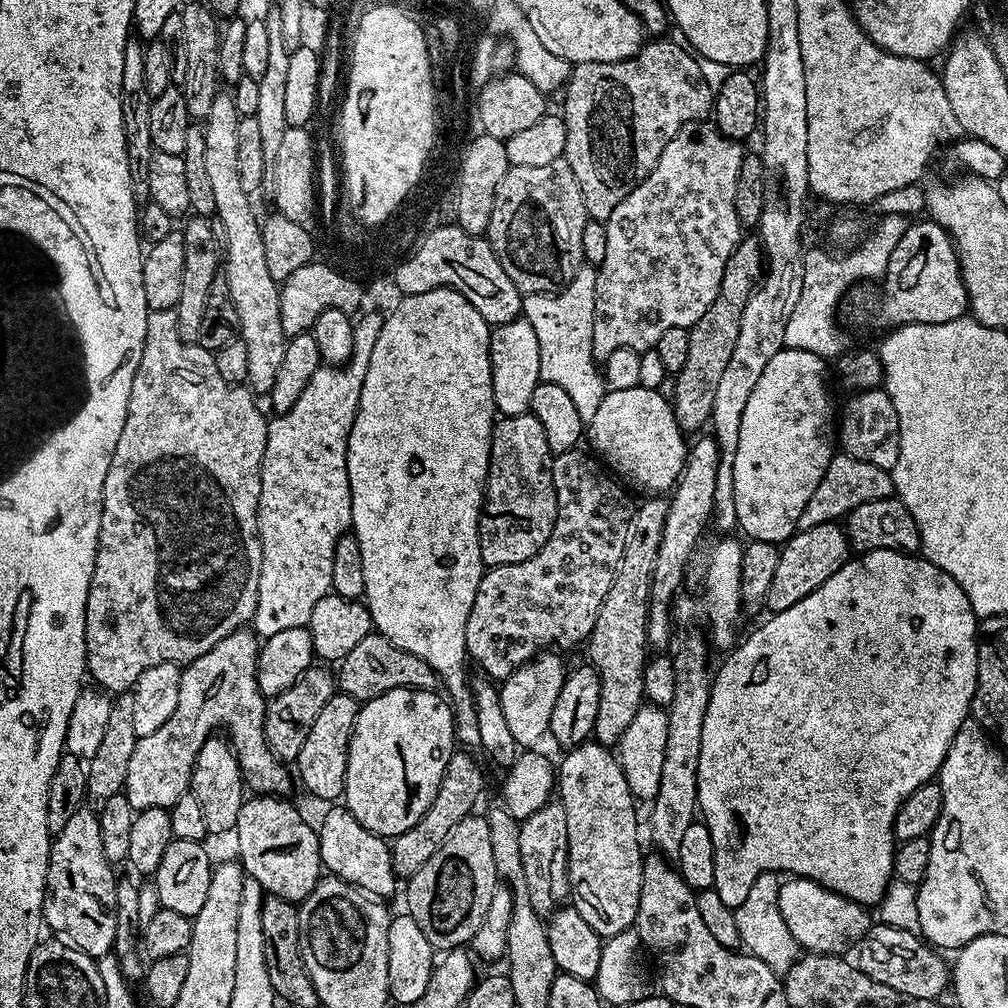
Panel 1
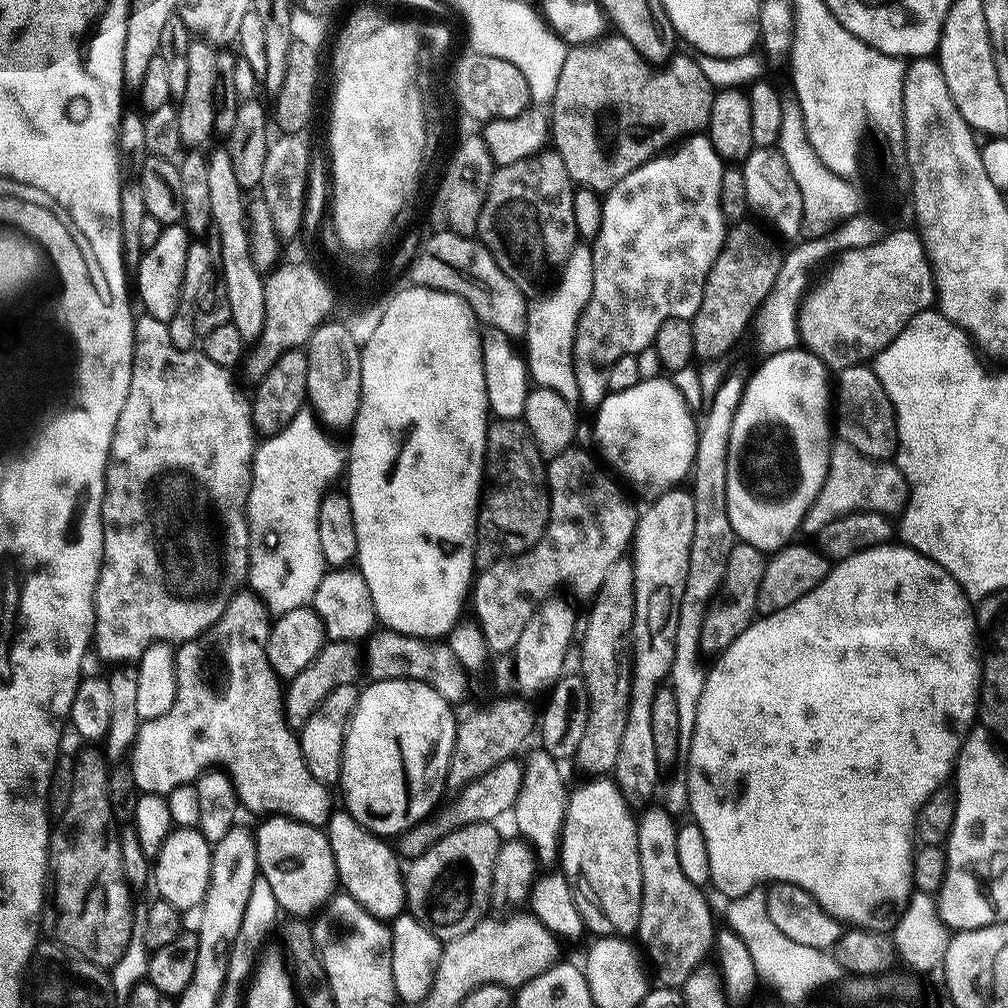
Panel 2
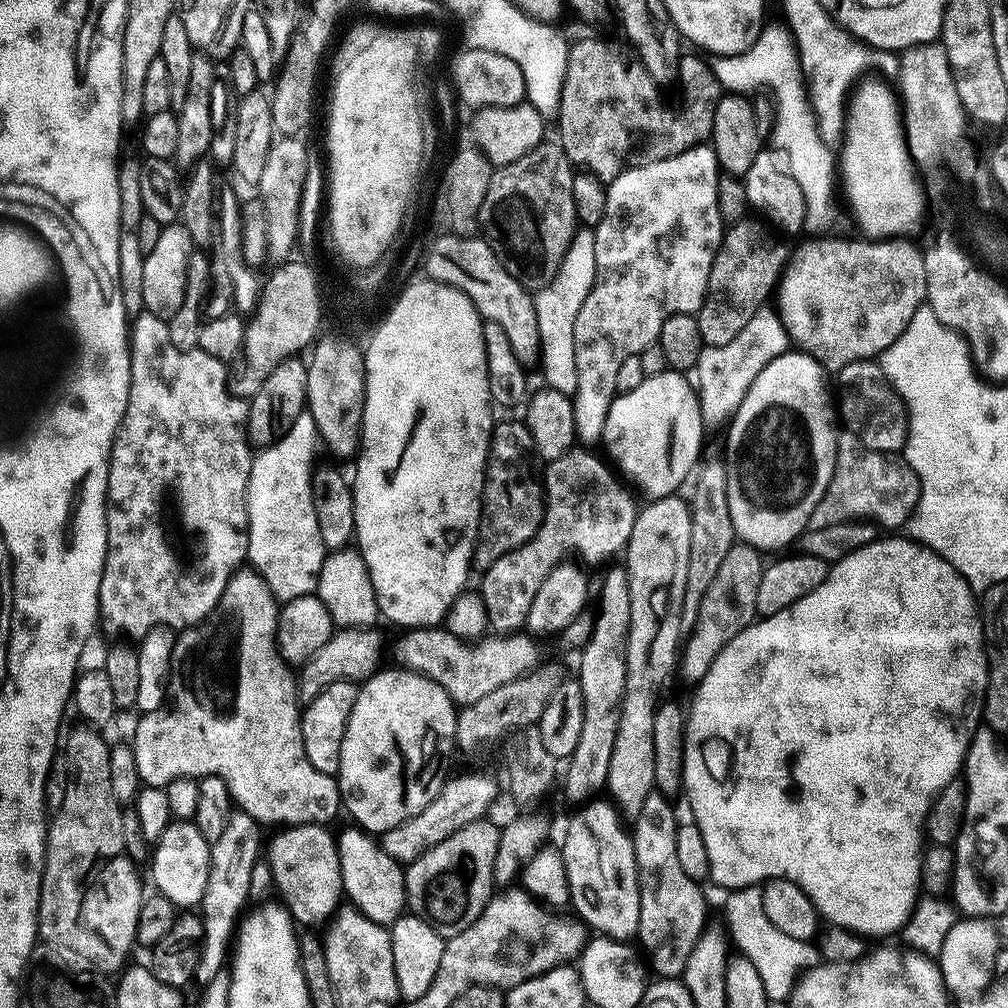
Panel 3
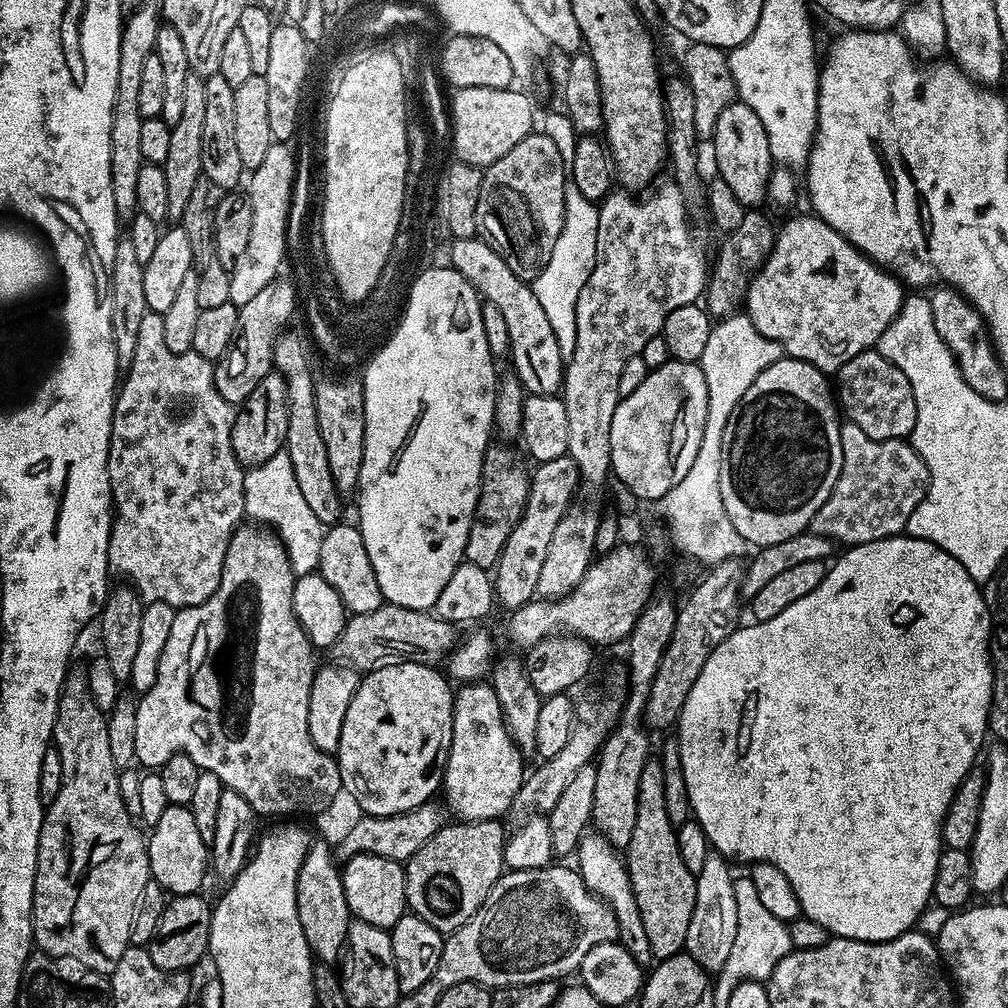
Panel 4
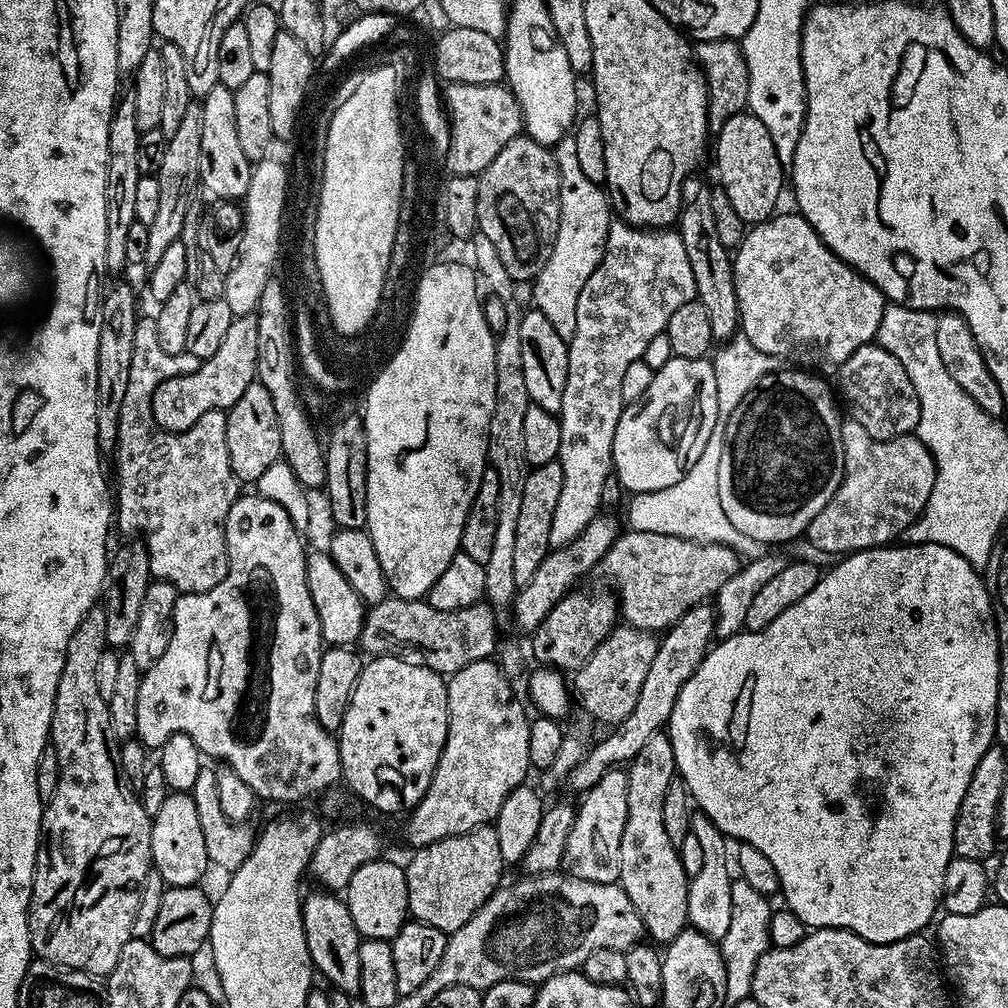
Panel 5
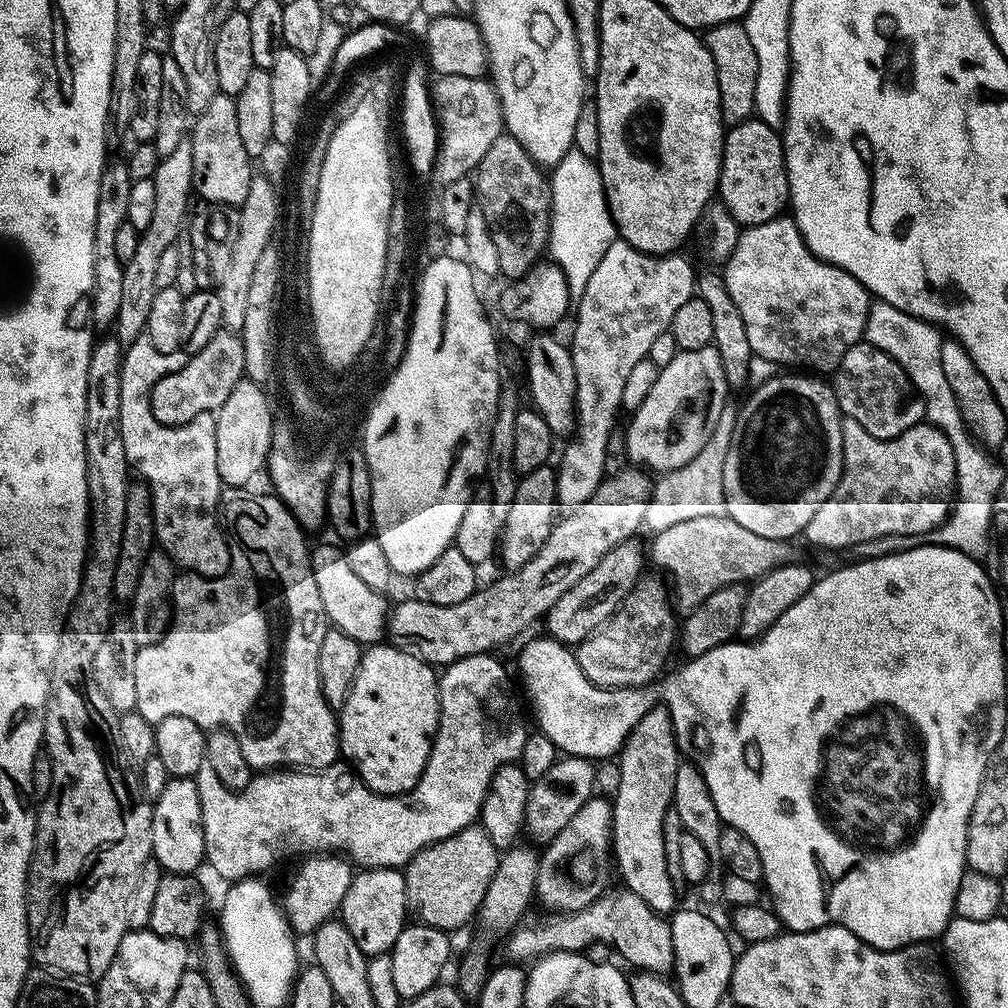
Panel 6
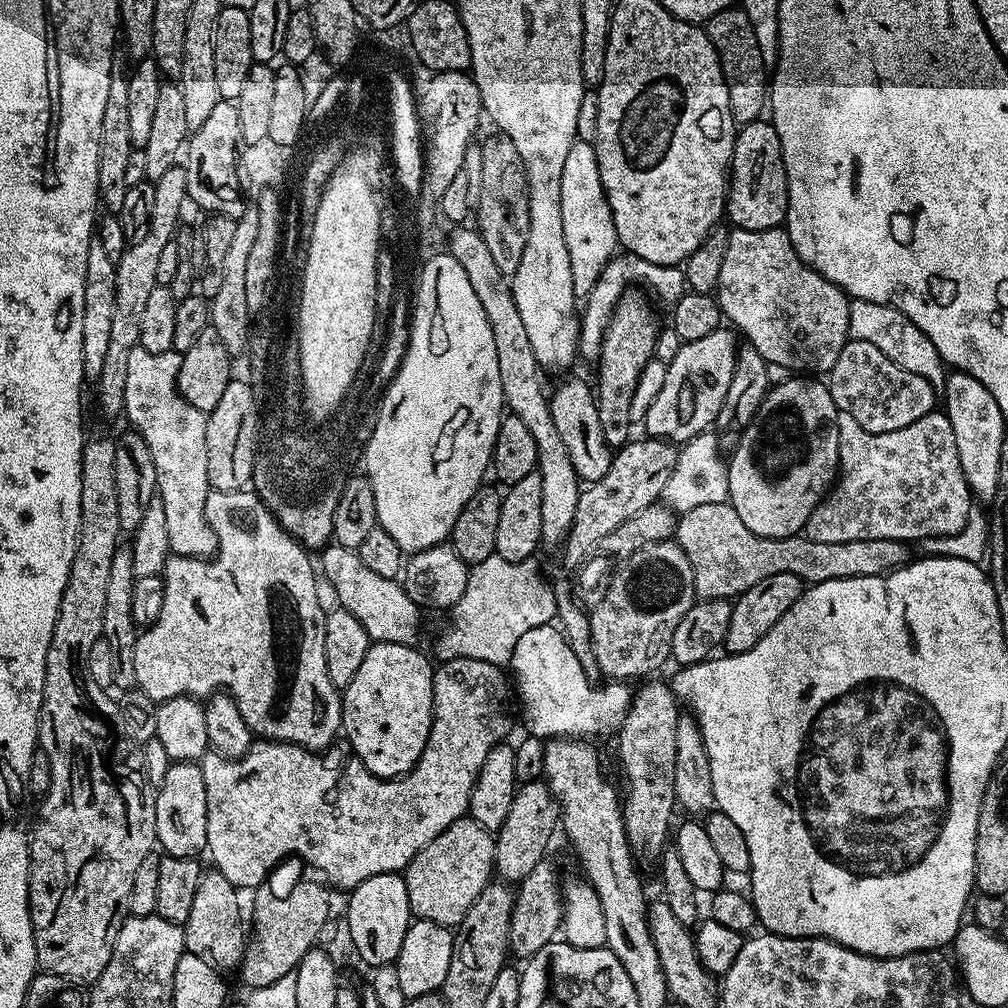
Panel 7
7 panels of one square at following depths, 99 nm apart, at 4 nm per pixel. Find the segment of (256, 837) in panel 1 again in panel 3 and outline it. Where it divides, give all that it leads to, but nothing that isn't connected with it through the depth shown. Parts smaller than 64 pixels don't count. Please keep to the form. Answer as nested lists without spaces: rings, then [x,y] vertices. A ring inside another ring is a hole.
[[[298,824],[285,827],[272,841],[267,841],[266,856],[268,852],[268,864],[272,867],[272,874],[276,878],[276,886],[280,890],[282,903],[287,908],[293,921],[297,925],[316,926],[331,921],[342,904],[344,896],[344,883],[342,882],[342,870],[340,869],[340,850],[335,835],[328,833],[329,829],[323,824]]]

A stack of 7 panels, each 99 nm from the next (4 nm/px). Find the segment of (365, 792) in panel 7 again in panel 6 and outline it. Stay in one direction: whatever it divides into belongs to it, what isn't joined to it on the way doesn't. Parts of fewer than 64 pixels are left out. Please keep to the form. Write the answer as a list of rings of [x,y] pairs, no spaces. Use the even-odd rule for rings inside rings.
[[[485,654],[483,656],[467,656],[461,660],[455,660],[452,664],[447,665],[439,673],[438,687],[440,689],[440,724],[436,727],[436,736],[432,740],[432,749],[430,758],[424,767],[424,773],[418,778],[418,782],[412,791],[404,793],[402,796],[383,796],[374,790],[370,790],[363,784],[360,777],[355,771],[350,770],[349,765],[344,762],[337,762],[329,768],[319,770],[272,770],[267,774],[256,774],[245,788],[233,790],[225,786],[220,781],[218,774],[210,770],[208,763],[204,763],[202,770],[198,770],[195,776],[196,785],[198,786],[198,802],[202,806],[202,834],[204,835],[204,858],[207,867],[212,867],[222,879],[227,882],[238,880],[247,880],[255,877],[257,874],[264,874],[268,867],[279,858],[280,852],[287,848],[293,848],[296,852],[303,854],[343,854],[351,860],[353,865],[365,868],[399,868],[403,869],[414,859],[417,852],[421,852],[428,844],[433,844],[439,840],[450,838],[458,834],[463,828],[473,827],[480,819],[482,802],[488,793],[490,782],[494,774],[504,764],[514,764],[519,761],[522,754],[522,746],[526,746],[526,738],[530,731],[530,724],[524,721],[524,712],[520,709],[520,700],[516,697],[516,692],[512,689],[512,680],[508,677],[508,672],[495,660],[495,655]]]

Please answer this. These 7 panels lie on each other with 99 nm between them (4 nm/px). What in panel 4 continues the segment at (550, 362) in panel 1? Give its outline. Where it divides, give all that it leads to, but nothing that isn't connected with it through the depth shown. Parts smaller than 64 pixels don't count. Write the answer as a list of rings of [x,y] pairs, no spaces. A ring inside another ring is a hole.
[[[569,183],[564,195],[562,234],[558,234],[558,242],[554,242],[554,254],[550,254],[550,262],[546,262],[542,274],[531,281],[534,294],[542,305],[543,312],[546,313],[550,327],[554,329],[558,350],[565,358],[574,354],[574,346],[578,338],[576,325],[578,294],[582,294],[582,286],[586,286],[596,265],[599,218],[599,207],[593,201],[582,198],[582,194],[578,194],[578,186]]]

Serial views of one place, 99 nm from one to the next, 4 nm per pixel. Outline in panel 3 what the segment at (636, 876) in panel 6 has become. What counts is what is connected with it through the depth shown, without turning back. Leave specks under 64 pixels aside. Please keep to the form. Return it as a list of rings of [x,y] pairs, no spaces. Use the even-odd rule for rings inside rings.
[[[653,790],[651,793],[649,793],[648,797],[646,798],[646,802],[642,802],[642,810],[640,811],[640,813],[638,814],[638,818],[631,825],[631,828],[630,828],[632,845],[634,846],[634,854],[636,855],[636,869],[638,870],[638,874],[640,875],[640,930],[638,933],[638,944],[641,944],[641,946],[644,947],[644,952],[646,955],[648,955],[648,960],[649,960],[649,961],[647,960],[647,963],[650,965],[650,968],[651,968],[650,963],[652,963],[652,968],[654,971],[656,971],[655,975],[660,978],[676,978],[676,977],[679,977],[681,973],[683,973],[684,967],[686,966],[686,962],[690,958],[690,950],[694,948],[694,942],[696,942],[698,938],[700,937],[701,929],[703,929],[706,926],[706,919],[704,920],[704,911],[706,911],[706,905],[704,902],[705,889],[701,887],[701,885],[697,883],[697,881],[691,880],[690,878],[686,878],[686,874],[682,870],[682,865],[678,863],[678,849],[676,845],[676,830],[678,827],[678,819],[676,820],[676,812],[674,809],[672,809],[672,804],[673,804],[673,801],[669,799],[669,797],[663,796],[663,794],[661,794],[660,792]]]

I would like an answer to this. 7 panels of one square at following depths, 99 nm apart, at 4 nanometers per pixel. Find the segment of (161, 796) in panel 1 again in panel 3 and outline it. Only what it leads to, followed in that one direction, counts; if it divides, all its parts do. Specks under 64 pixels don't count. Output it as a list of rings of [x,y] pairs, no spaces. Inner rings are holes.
[[[238,570],[230,578],[226,590],[222,594],[219,604],[207,620],[199,626],[185,628],[179,633],[176,645],[172,648],[172,664],[168,668],[166,681],[166,703],[153,712],[145,712],[139,717],[136,724],[136,733],[130,737],[130,743],[134,750],[134,758],[138,762],[138,774],[141,781],[150,788],[164,788],[171,780],[177,780],[180,776],[203,778],[205,776],[217,776],[226,782],[228,792],[231,794],[235,807],[239,811],[250,814],[256,819],[257,824],[280,824],[276,826],[295,826],[298,824],[323,824],[331,825],[336,811],[341,811],[340,785],[336,776],[322,774],[322,770],[316,770],[310,764],[310,758],[306,758],[306,750],[302,746],[302,730],[300,729],[301,701],[298,699],[298,680],[291,672],[289,661],[282,655],[278,647],[278,600],[273,595],[267,581],[255,570]]]

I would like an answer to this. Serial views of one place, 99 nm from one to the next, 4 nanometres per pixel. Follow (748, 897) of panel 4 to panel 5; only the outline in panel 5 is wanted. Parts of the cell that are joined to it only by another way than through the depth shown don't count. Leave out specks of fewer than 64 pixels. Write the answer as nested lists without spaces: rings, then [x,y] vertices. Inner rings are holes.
[[[741,878],[733,879],[730,899],[730,927],[723,940],[719,941],[720,953],[726,966],[726,990],[729,994],[748,994],[752,991],[754,966],[770,947],[768,927],[774,908],[768,905],[770,900],[767,895],[754,890],[749,882]]]

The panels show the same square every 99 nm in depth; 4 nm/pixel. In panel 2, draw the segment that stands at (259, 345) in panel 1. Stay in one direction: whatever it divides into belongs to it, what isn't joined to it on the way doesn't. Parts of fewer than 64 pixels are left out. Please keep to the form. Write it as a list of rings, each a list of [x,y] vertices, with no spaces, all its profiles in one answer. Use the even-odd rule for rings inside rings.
[[[220,146],[207,153],[207,181],[210,185],[211,223],[220,239],[218,244],[218,268],[224,271],[224,292],[226,303],[230,306],[231,324],[238,326],[238,334],[246,342],[255,342],[264,330],[266,322],[266,298],[264,297],[265,277],[254,270],[250,262],[250,242],[248,241],[248,217],[246,215],[245,189],[238,186],[234,165],[230,163],[227,147]]]

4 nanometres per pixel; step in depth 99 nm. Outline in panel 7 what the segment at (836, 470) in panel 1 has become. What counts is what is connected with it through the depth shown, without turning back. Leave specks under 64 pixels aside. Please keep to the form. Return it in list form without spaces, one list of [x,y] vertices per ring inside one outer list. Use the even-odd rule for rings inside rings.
[[[930,411],[922,418],[918,418],[918,422],[910,422],[910,426],[902,426],[902,430],[890,430],[889,432],[862,430],[862,426],[858,426],[854,422],[854,418],[850,418],[847,414],[837,415],[836,425],[838,426],[838,454],[840,455],[838,475],[835,477],[830,491],[817,504],[815,510],[810,514],[810,518],[804,524],[802,532],[808,539],[814,542],[854,542],[858,538],[894,538],[905,542],[915,542],[930,540],[934,536],[953,536],[967,526],[968,519],[972,517],[974,511],[974,497],[962,474],[962,462],[958,462],[958,445],[954,443],[954,426],[950,426],[943,411]]]

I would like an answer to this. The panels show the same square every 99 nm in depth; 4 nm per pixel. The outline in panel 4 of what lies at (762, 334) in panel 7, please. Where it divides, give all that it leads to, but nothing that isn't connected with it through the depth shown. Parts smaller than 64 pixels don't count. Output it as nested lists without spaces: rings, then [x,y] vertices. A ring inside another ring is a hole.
[[[807,214],[808,216],[796,216],[793,220],[788,220],[784,225],[779,225],[776,240],[772,243],[770,254],[766,258],[766,262],[761,266],[760,272],[752,280],[752,285],[748,291],[748,299],[746,301],[746,315],[754,322],[754,326],[762,334],[766,334],[766,338],[774,338],[774,342],[778,342],[784,348],[785,353],[793,360],[801,360],[807,364],[812,364],[818,371],[825,374],[835,374],[839,372],[842,366],[846,366],[846,362],[850,362],[850,358],[854,358],[858,354],[875,349],[877,342],[882,338],[882,334],[887,330],[892,322],[894,322],[900,307],[904,305],[906,295],[905,285],[896,279],[893,273],[887,268],[882,268],[875,264],[873,260],[869,260],[864,253],[858,251],[849,240],[842,238],[842,234],[838,234],[825,220],[821,220],[815,214]]]

